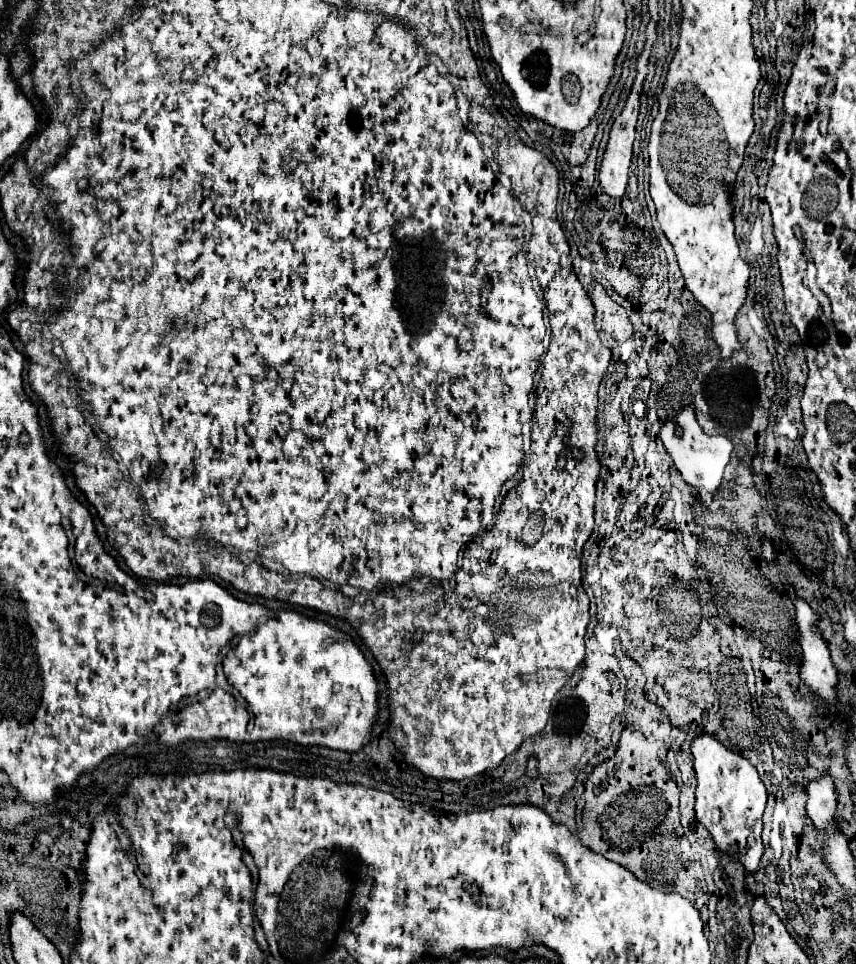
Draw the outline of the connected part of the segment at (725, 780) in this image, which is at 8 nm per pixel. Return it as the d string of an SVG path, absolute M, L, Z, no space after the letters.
M708 732L692 740L690 752L694 756L694 772L698 782L696 816L700 824L708 828L716 846L722 852L738 856L738 860L746 866L746 870L755 873L764 854L760 832L762 832L762 812L766 806L766 788L756 768L740 754L728 750L716 736Z

